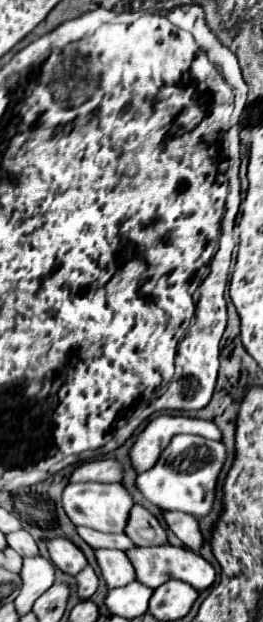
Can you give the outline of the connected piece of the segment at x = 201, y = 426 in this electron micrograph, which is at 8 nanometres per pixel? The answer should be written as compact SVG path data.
M158 415L154 417L144 431L138 433L134 445L130 447L130 463L136 473L150 469L158 455L162 453L162 447L170 443L170 439L178 433L196 433L204 439L220 439L220 429L212 421L204 419L192 419L184 415Z

